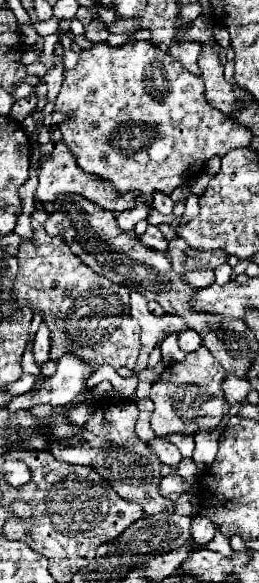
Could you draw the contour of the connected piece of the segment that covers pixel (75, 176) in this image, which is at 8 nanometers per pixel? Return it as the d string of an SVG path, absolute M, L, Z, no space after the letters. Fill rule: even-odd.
M51 142L51 144L41 146L41 154L43 154L45 168L41 168L41 174L39 174L39 186L37 186L37 192L35 192L37 200L53 202L59 194L67 192L67 194L81 194L81 196L89 198L91 202L95 202L101 208L111 210L111 212L125 212L125 210L131 210L137 204L133 194L119 196L119 194L115 194L115 190L111 188L109 182L101 182L97 176L89 176L87 172L79 170L77 162L73 160L73 154L69 152L69 148L63 142Z

